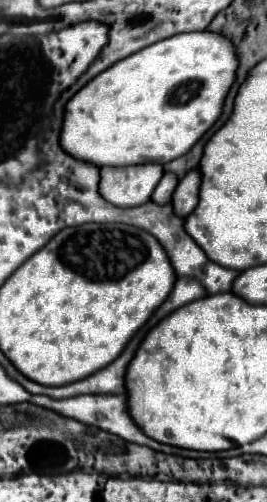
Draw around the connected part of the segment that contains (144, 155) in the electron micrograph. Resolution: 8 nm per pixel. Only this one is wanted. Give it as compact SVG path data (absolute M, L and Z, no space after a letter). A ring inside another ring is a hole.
M191 32L191 34L177 34L173 38L165 38L161 42L155 42L153 46L147 46L141 52L135 52L119 62L115 62L111 68L105 72L97 74L91 82L87 82L65 106L65 116L63 116L63 130L61 130L61 148L73 156L75 160L83 160L87 164L93 164L97 168L103 166L133 166L133 164L167 164L191 150L191 146L215 124L215 120L221 114L223 100L229 92L229 86L235 80L235 56L231 56L231 44L227 40L219 40L219 36L211 36L211 32Z

